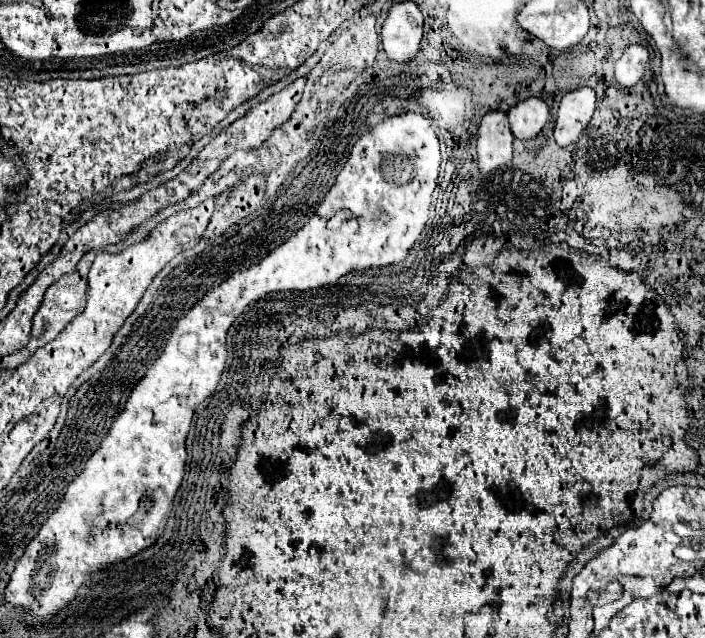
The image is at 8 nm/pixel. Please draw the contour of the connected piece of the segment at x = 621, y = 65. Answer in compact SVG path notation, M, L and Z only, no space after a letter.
M632 44L624 50L622 58L616 62L616 80L620 86L630 88L634 86L646 70L648 62L648 50L640 44Z

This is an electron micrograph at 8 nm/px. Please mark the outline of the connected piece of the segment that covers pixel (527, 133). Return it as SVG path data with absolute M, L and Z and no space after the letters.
M528 98L510 110L508 120L518 140L532 140L548 122L548 106L540 98Z

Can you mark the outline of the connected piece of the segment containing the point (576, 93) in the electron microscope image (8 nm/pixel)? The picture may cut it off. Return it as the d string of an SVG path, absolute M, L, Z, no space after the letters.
M578 88L560 100L556 126L554 126L554 140L558 146L568 146L578 142L582 130L592 120L596 110L596 94L592 88Z

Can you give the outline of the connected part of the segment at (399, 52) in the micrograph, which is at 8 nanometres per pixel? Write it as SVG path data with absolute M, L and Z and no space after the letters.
M414 2L394 4L382 26L382 44L390 60L398 64L412 62L420 52L422 14Z

